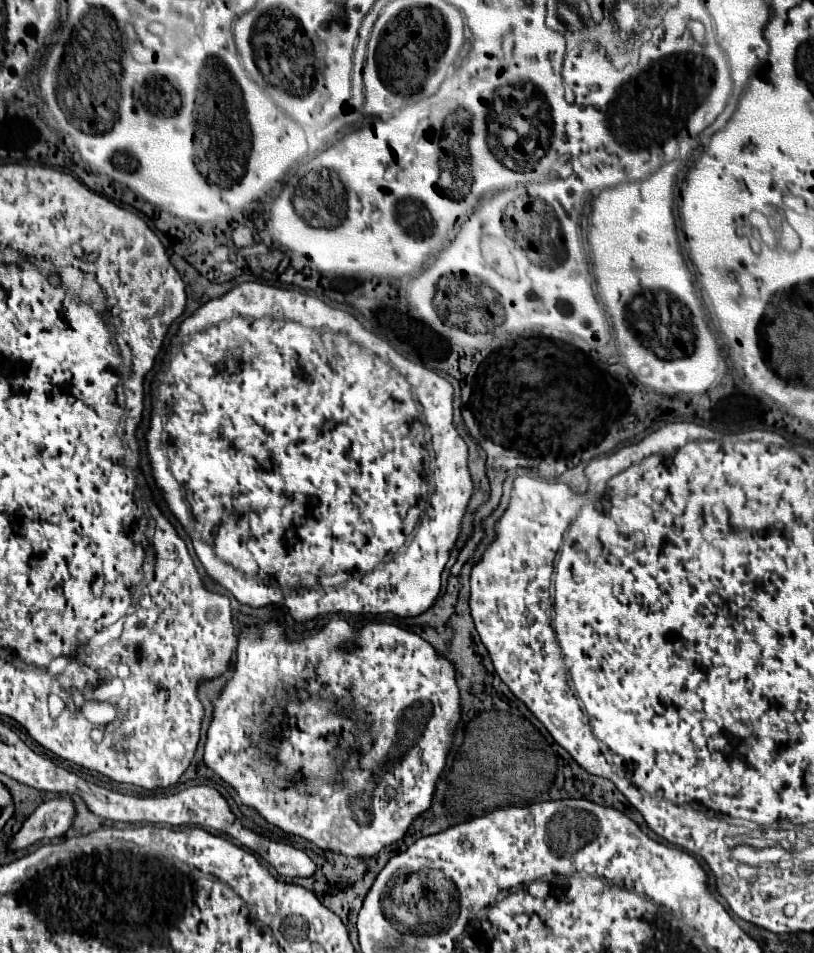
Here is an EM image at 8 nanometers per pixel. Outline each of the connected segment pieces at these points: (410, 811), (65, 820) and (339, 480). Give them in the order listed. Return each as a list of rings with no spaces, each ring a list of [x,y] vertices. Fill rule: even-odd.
[[[272,618],[272,620],[270,620],[270,622],[266,622],[266,624],[262,624],[262,626],[245,626],[245,627],[244,627],[244,628],[243,628],[243,629],[242,629],[242,631],[241,631],[241,633],[240,633],[240,635],[239,635],[239,636],[238,636],[238,645],[237,645],[237,658],[236,658],[236,666],[234,666],[234,674],[232,674],[232,678],[230,678],[230,680],[228,680],[228,682],[226,682],[226,684],[224,684],[224,688],[222,688],[222,692],[220,692],[220,696],[218,696],[218,698],[216,698],[216,700],[214,700],[214,714],[212,714],[212,722],[210,722],[210,728],[208,728],[208,736],[206,736],[206,746],[204,746],[204,764],[206,764],[206,766],[208,766],[208,768],[210,768],[210,770],[212,770],[212,772],[216,772],[216,774],[218,774],[218,776],[220,776],[220,778],[222,778],[222,780],[224,780],[224,782],[228,782],[228,784],[230,784],[230,786],[232,786],[232,788],[234,788],[234,790],[236,790],[236,794],[238,794],[238,796],[240,796],[240,802],[242,802],[242,804],[244,804],[244,806],[246,806],[246,808],[254,808],[254,810],[256,810],[256,812],[258,812],[258,814],[260,814],[260,816],[262,816],[262,818],[264,818],[264,820],[266,820],[266,822],[268,822],[268,824],[272,824],[272,826],[276,826],[276,828],[280,828],[280,830],[282,830],[282,832],[284,832],[284,834],[292,834],[292,836],[302,836],[302,838],[306,838],[306,840],[310,840],[310,842],[314,842],[314,844],[316,844],[316,846],[318,846],[318,848],[322,848],[322,850],[332,850],[332,852],[340,852],[340,854],[344,854],[344,856],[350,856],[350,858],[360,858],[360,860],[366,860],[366,858],[372,858],[372,856],[376,856],[376,854],[378,854],[378,852],[380,852],[380,850],[384,850],[384,848],[386,848],[386,846],[390,846],[390,844],[394,844],[394,842],[398,842],[398,840],[402,840],[402,838],[404,838],[404,834],[406,834],[406,832],[408,832],[408,828],[410,828],[410,824],[412,824],[412,822],[414,822],[414,820],[416,820],[416,818],[420,818],[420,816],[422,816],[422,814],[424,814],[424,812],[426,812],[426,810],[428,810],[428,808],[430,808],[430,806],[432,806],[432,800],[434,800],[434,792],[436,792],[436,784],[438,784],[438,780],[440,780],[440,778],[442,778],[442,772],[444,772],[444,768],[446,768],[446,758],[448,758],[448,754],[450,754],[450,748],[452,748],[452,738],[454,738],[454,736],[456,736],[456,728],[458,728],[458,724],[460,724],[460,718],[462,718],[462,702],[460,702],[460,688],[458,688],[458,682],[456,682],[456,666],[454,666],[454,664],[452,664],[452,662],[450,662],[450,660],[448,660],[448,658],[446,658],[446,656],[440,656],[440,652],[438,652],[438,650],[436,650],[436,648],[434,648],[434,646],[432,646],[432,644],[430,644],[430,642],[426,642],[426,640],[424,640],[424,638],[422,638],[422,636],[418,636],[418,634],[416,634],[416,632],[412,632],[412,630],[406,630],[406,628],[400,628],[400,626],[396,626],[396,624],[366,624],[366,626],[362,626],[362,628],[354,628],[354,626],[350,626],[350,624],[348,624],[348,622],[346,622],[346,620],[334,620],[334,622],[328,622],[328,624],[326,624],[326,626],[324,626],[324,628],[322,628],[322,630],[320,630],[320,632],[318,632],[318,634],[314,634],[314,636],[310,636],[310,638],[306,638],[306,640],[302,640],[302,642],[290,642],[290,640],[288,640],[288,636],[286,636],[286,630],[284,630],[284,626],[282,626],[282,624],[278,624],[278,620],[276,620],[276,618]],[[304,688],[306,688],[306,690],[310,690],[310,692],[312,692],[312,694],[318,694],[318,696],[322,696],[322,698],[314,698],[314,696],[308,696],[308,694],[306,694],[306,692],[302,692],[302,694],[296,694],[296,696],[294,696],[294,694],[292,694],[292,692],[290,692],[290,690],[304,690]],[[284,692],[290,692],[290,694],[288,694],[288,696],[284,696],[284,704],[282,704],[282,706],[280,706],[280,708],[278,708],[278,710],[274,710],[274,712],[270,712],[270,714],[268,714],[268,712],[266,712],[266,716],[264,716],[264,718],[258,718],[258,720],[252,720],[252,716],[254,716],[254,714],[258,714],[258,712],[262,712],[262,710],[272,710],[272,708],[276,708],[276,706],[278,706],[278,704],[280,704],[280,696],[282,696],[282,694],[284,694]],[[342,692],[350,692],[350,694],[352,694],[352,696],[354,696],[354,698],[356,698],[356,702],[358,702],[358,704],[362,704],[362,706],[366,706],[366,712],[368,712],[368,714],[370,714],[370,720],[368,720],[368,734],[370,734],[370,736],[372,736],[372,746],[370,746],[370,752],[368,752],[368,754],[366,754],[366,756],[364,756],[364,758],[360,758],[360,768],[358,768],[358,770],[352,770],[352,772],[350,772],[350,769],[348,769],[348,764],[350,764],[350,752],[348,752],[348,742],[346,742],[346,740],[344,740],[344,736],[342,736],[342,734],[352,734],[352,732],[358,732],[358,730],[360,730],[360,728],[362,728],[362,726],[360,726],[360,722],[358,722],[358,720],[352,720],[352,718],[348,718],[348,716],[344,716],[344,714],[340,714],[340,712],[338,712],[338,708],[336,708],[336,704],[334,704],[334,700],[324,700],[324,698],[338,698],[338,696],[340,696],[340,694],[342,694]],[[284,712],[286,712],[286,714],[288,714],[288,716],[290,716],[290,728],[292,728],[292,730],[290,730],[290,738],[288,738],[288,740],[286,740],[286,742],[280,742],[280,744],[276,744],[276,746],[274,746],[274,744],[272,744],[272,748],[276,748],[276,756],[274,756],[274,758],[276,758],[276,760],[274,760],[274,758],[272,758],[272,754],[270,754],[270,752],[260,752],[260,750],[262,750],[262,742],[264,742],[264,740],[266,740],[266,734],[264,734],[264,732],[266,732],[266,728],[268,728],[268,722],[270,722],[270,724],[272,724],[272,726],[276,726],[276,728],[278,728],[278,726],[280,726],[280,724],[282,724],[282,718],[284,718]],[[306,760],[314,760],[314,776],[312,776],[312,775],[306,775],[306,774],[304,774],[304,773],[303,773],[303,772],[302,772],[302,770],[304,770],[304,766],[306,766]],[[264,762],[268,762],[268,764],[270,764],[270,766],[272,766],[272,768],[274,768],[274,770],[272,770],[272,778],[282,778],[282,782],[272,782],[272,780],[270,780],[270,778],[268,778],[268,774],[266,774],[266,766],[264,766],[264,768],[262,768],[262,766],[260,766],[260,764],[264,764]],[[274,784],[282,784],[282,786],[290,786],[290,787],[289,787],[289,788],[287,788],[287,789],[284,789],[284,790],[278,790],[278,788],[276,788],[276,786],[274,786]]]
[[[60,796],[58,800],[48,800],[40,804],[34,814],[26,818],[22,828],[10,838],[8,850],[18,852],[28,846],[54,836],[64,836],[74,818],[72,800],[68,796]]]
[[[250,281],[246,282],[246,284],[240,284],[240,286],[236,286],[234,290],[226,292],[224,296],[206,302],[204,306],[200,306],[198,312],[194,312],[190,318],[186,318],[186,320],[182,322],[180,332],[178,332],[176,336],[180,336],[180,334],[186,334],[186,338],[188,338],[188,334],[192,334],[192,336],[190,336],[188,342],[180,348],[180,352],[172,358],[170,368],[168,368],[166,382],[162,384],[162,390],[160,390],[160,398],[162,398],[166,404],[172,406],[172,412],[168,414],[168,418],[164,418],[164,436],[162,436],[162,418],[160,418],[158,412],[152,412],[150,430],[148,430],[148,434],[146,434],[146,440],[148,440],[148,456],[150,456],[150,464],[152,464],[152,470],[154,470],[156,484],[158,484],[160,490],[164,492],[164,498],[166,498],[168,508],[172,510],[172,514],[182,522],[184,530],[190,534],[192,544],[194,544],[194,550],[196,550],[200,562],[204,564],[206,572],[208,572],[220,586],[224,586],[238,602],[248,604],[248,606],[252,606],[252,608],[260,608],[260,606],[266,606],[266,604],[284,606],[284,608],[294,616],[296,622],[306,622],[306,620],[310,620],[310,618],[314,618],[314,616],[318,616],[318,614],[326,614],[326,612],[348,612],[348,614],[384,614],[384,612],[392,612],[392,614],[396,614],[396,616],[418,616],[418,614],[426,612],[426,610],[432,606],[432,602],[436,600],[436,596],[438,596],[438,592],[440,592],[440,574],[442,574],[442,570],[444,570],[444,566],[446,566],[446,562],[448,562],[450,550],[452,550],[452,546],[454,546],[454,542],[456,542],[456,538],[458,538],[460,520],[462,520],[462,514],[464,514],[464,510],[466,510],[466,504],[468,504],[468,500],[470,500],[470,496],[472,496],[472,480],[470,480],[470,472],[468,472],[468,468],[466,468],[468,448],[466,448],[466,442],[458,436],[456,428],[452,426],[452,392],[454,392],[454,390],[452,390],[452,386],[450,386],[448,380],[444,380],[442,376],[438,376],[436,372],[432,372],[432,370],[428,370],[428,368],[424,368],[424,366],[420,366],[420,364],[414,364],[414,362],[402,358],[402,356],[396,354],[386,342],[382,342],[380,338],[376,338],[372,332],[364,330],[364,328],[360,326],[360,322],[358,322],[354,316],[350,316],[348,312],[342,312],[342,310],[338,310],[338,308],[332,308],[332,306],[324,304],[322,300],[316,298],[316,293],[306,290],[288,290],[288,288],[276,286],[277,285],[274,284],[270,286],[270,284],[261,281]],[[338,406],[342,406],[342,426],[338,426],[338,420],[334,420],[334,418],[338,418]],[[164,438],[166,438],[166,444],[168,444],[168,458],[170,458],[172,474],[174,474],[174,478],[186,488],[186,498],[182,498],[182,486],[178,486],[178,482],[174,482],[174,478],[172,478],[172,474],[170,474],[168,458],[166,458],[166,446],[162,446],[162,440],[164,440]],[[312,486],[320,486],[320,498],[310,498],[310,502],[304,502],[304,490],[310,490]]]

